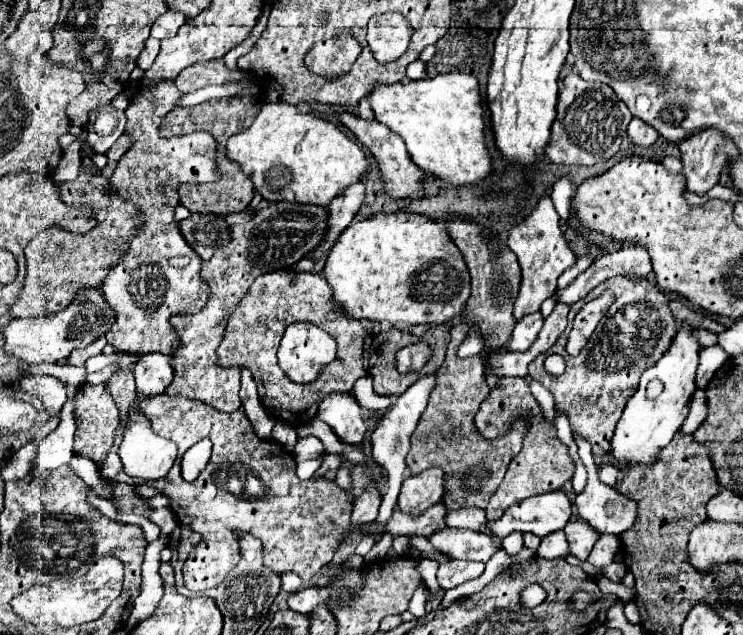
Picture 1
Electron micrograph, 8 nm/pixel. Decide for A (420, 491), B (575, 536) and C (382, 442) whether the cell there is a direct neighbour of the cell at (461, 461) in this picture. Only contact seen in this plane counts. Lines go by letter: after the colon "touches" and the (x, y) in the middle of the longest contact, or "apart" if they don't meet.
A: touches (442, 474)
B: apart
C: touches (418, 423)

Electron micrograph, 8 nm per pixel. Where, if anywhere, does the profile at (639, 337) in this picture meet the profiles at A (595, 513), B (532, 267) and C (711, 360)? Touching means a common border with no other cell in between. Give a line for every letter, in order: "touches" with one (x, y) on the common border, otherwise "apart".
A: touches (586, 440)
B: apart
C: apart

